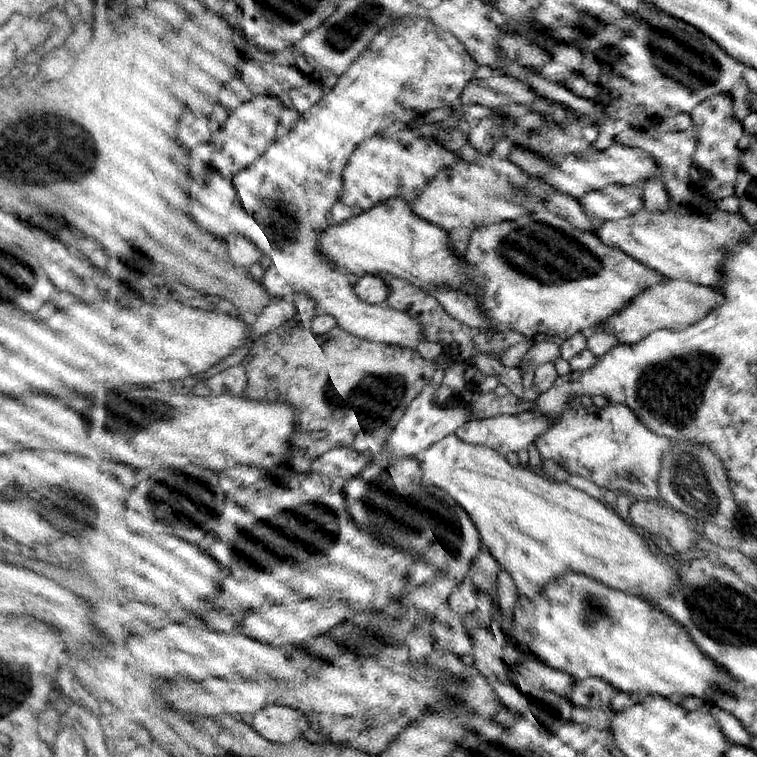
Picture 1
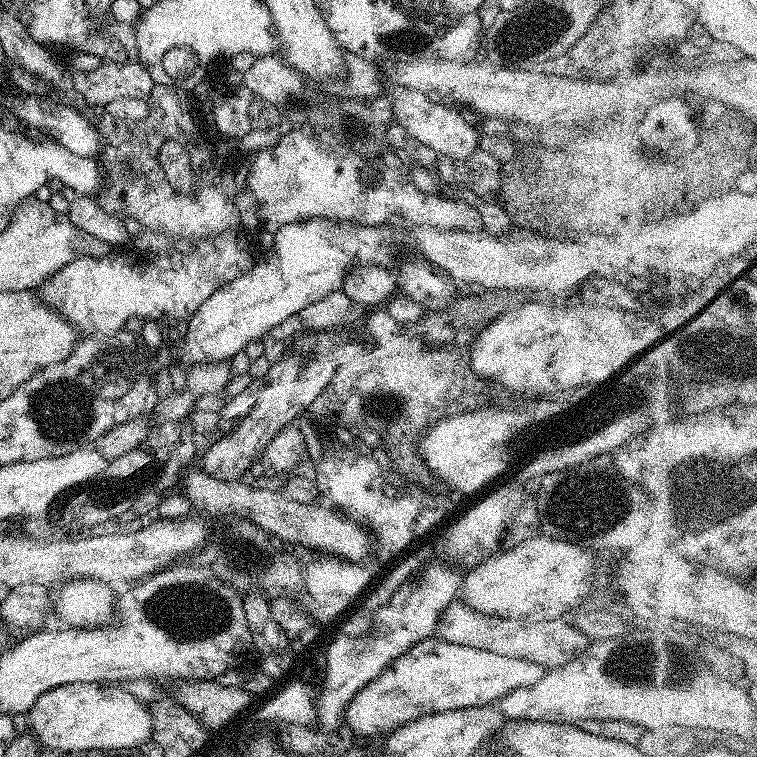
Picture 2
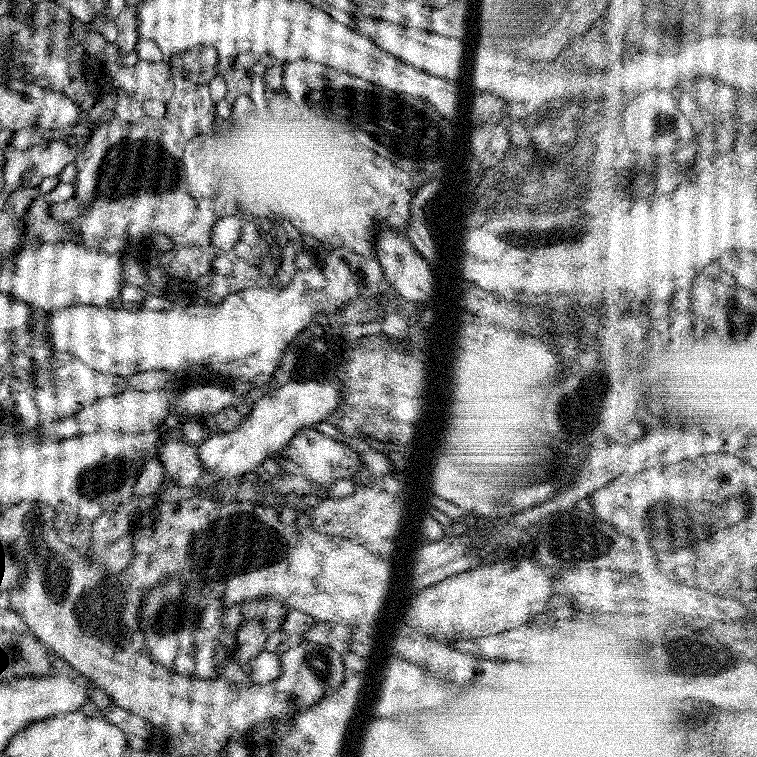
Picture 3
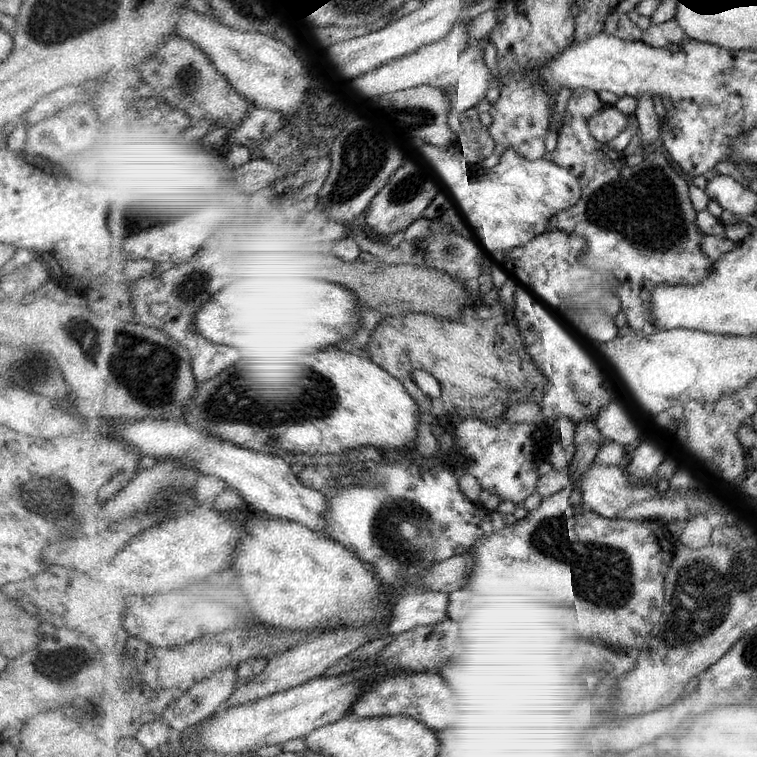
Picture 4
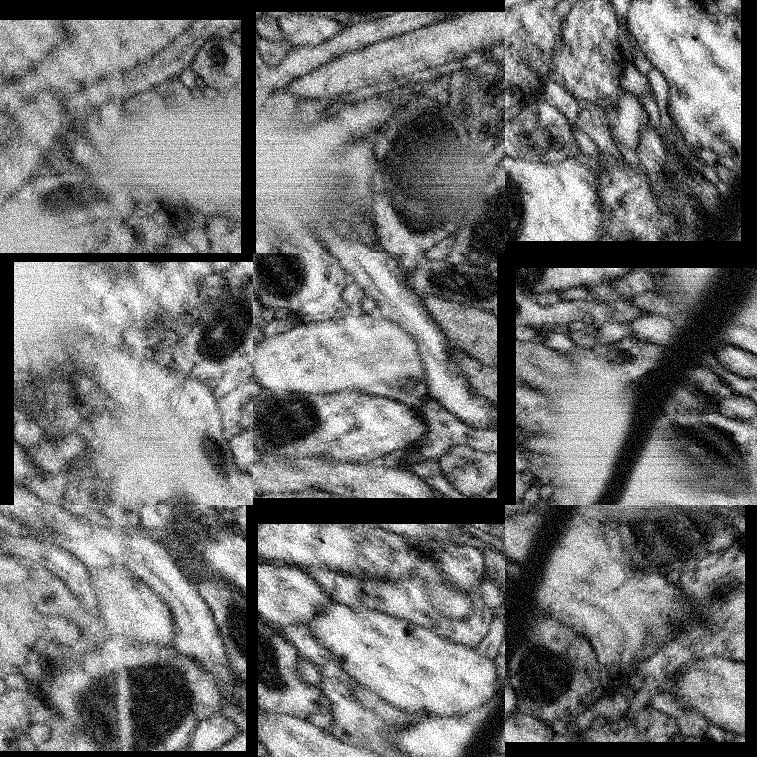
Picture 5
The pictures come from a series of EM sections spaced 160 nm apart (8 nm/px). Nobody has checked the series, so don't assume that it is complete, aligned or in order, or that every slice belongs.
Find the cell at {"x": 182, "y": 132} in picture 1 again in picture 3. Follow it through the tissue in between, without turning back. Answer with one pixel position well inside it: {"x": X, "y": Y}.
{"x": 232, "y": 15}

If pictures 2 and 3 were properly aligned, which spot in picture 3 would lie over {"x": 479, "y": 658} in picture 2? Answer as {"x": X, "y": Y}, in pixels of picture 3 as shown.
{"x": 447, "y": 664}

